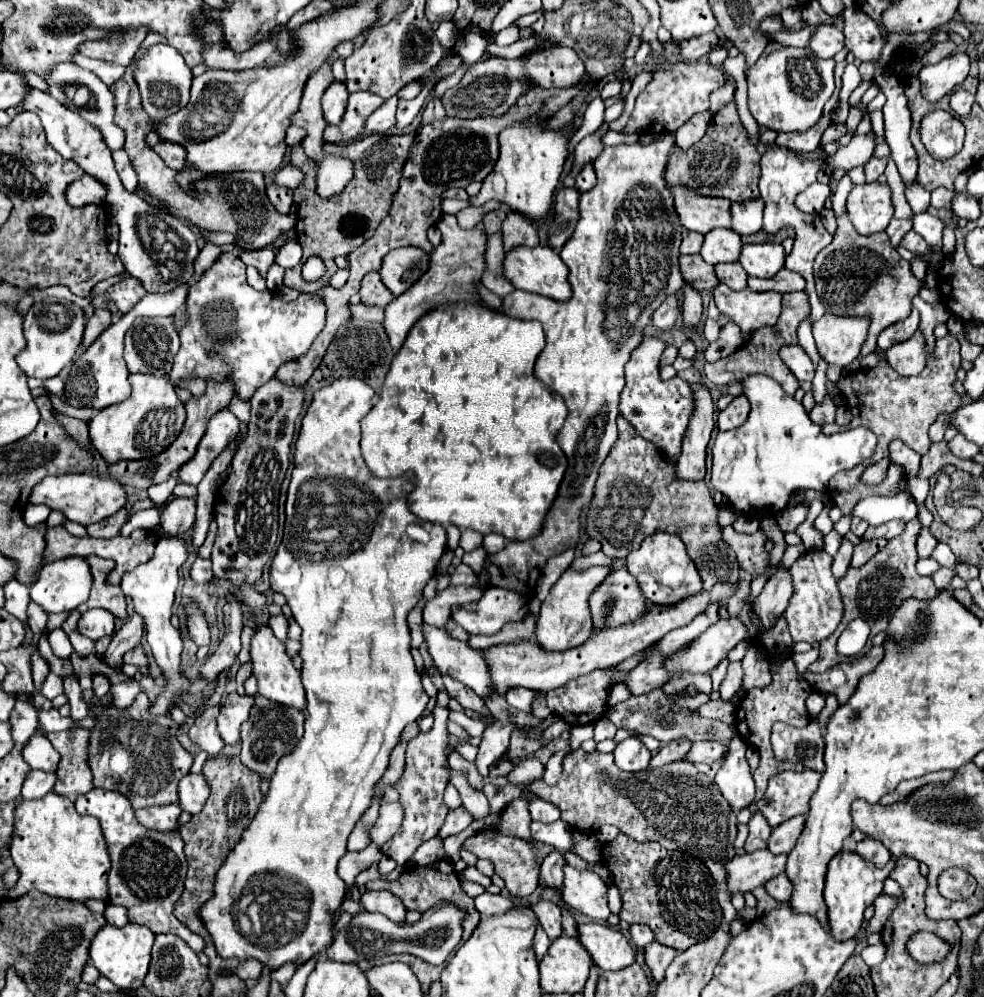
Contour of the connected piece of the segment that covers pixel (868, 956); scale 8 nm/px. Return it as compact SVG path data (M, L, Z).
M879 942L879 944L875 944L875 946L865 946L865 948L861 950L861 958L863 958L863 962L865 962L867 966L879 964L879 962L883 960L883 956L885 956L885 944L883 944L883 942Z

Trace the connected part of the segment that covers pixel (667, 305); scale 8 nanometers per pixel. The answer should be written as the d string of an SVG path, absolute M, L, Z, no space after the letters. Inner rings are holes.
M671 294L667 296L667 300L663 300L663 304L655 310L653 314L653 324L659 332L667 332L673 328L675 320L679 318L681 314L681 308L679 308L679 296L677 294Z

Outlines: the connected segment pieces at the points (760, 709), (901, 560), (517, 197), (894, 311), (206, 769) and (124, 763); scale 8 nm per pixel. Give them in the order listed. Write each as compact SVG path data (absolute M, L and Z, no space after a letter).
M785 660L781 662L779 670L773 674L773 682L771 686L767 688L753 688L745 694L745 700L741 702L739 710L737 710L737 732L739 736L751 746L755 748L759 754L761 754L761 762L759 762L759 768L755 770L755 784L757 784L757 798L755 800L761 800L763 794L765 794L765 788L767 788L767 780L773 776L773 774L779 774L783 772L783 762L777 762L775 756L771 756L771 742L769 742L769 736L771 736L771 726L779 720L791 724L791 726L797 726L797 728L803 728L809 724L809 712L805 708L805 700L807 696L811 694L811 684L807 680L799 680L797 678L797 668L793 664L793 660Z
M913 518L905 524L905 530L889 540L887 548L883 548L883 552L877 552L865 566L861 568L851 568L847 570L847 574L839 580L839 590L841 590L841 596L843 596L843 604L845 604L845 616L843 616L843 622L839 624L839 628L819 644L819 658L809 666L809 672L825 672L827 668L831 668L833 664L839 664L839 662L845 662L847 658L841 656L835 648L837 644L837 638L839 634L845 630L845 626L855 620L855 618L863 618L869 626L871 626L871 636L869 636L869 642L865 646L865 650L871 648L871 640L875 634L887 630L887 624L889 624L889 618L893 616L893 612L899 608L899 604L907 598L917 598L917 600L933 600L937 596L937 588L933 586L933 580L931 576L921 576L915 568L919 556L917 556L917 548L915 548L915 542L917 542L917 536L919 536L919 530L921 530L921 522L919 518Z
M531 118L525 124L515 124L501 132L499 160L491 176L483 180L479 196L471 198L473 206L483 206L487 200L499 200L513 212L519 212L525 218L529 218L535 226L545 222L545 218L551 212L553 192L563 172L563 164L567 158L567 144L573 132L571 126L563 126L559 130L547 130L543 124L545 122L535 122Z
M847 216L837 218L837 222L839 226L833 234L833 242L815 258L817 294L829 314L869 318L869 334L861 348L861 356L867 356L877 350L877 336L881 330L909 316L911 300L919 294L923 284L913 276L909 262L887 244L885 232L861 236Z
M235 744L235 746L225 746L219 752L219 756L207 758L207 762L203 766L203 776L209 784L211 794L209 794L203 810L199 814L191 816L191 820L179 828L179 834L185 842L189 870L187 870L187 878L185 878L185 890L183 890L181 898L175 902L175 916L181 924L185 924L191 932L199 934L205 940L203 952L207 954L209 968L213 972L219 972L221 968L237 968L239 960L223 960L215 952L211 936L203 928L203 922L197 918L197 910L203 904L203 900L211 898L215 874L221 868L221 862L227 858L227 852L231 852L231 848L239 842L239 834L243 832L243 828L247 828L247 824L251 822L251 816L255 816L257 806L261 802L261 790L259 790L261 778L257 772L253 772L245 764L241 764L239 752L241 752L241 746Z
M107 692L103 698L95 702L95 726L91 728L91 738L89 738L89 768L93 772L93 786L101 790L117 790L123 796L127 796L133 804L135 810L139 808L149 808L155 804L175 804L177 802L177 784L179 780L189 774L193 756L179 744L177 740L177 724L173 722L171 708L167 714L153 716L149 712L151 704L145 692L139 692L135 702L127 708L117 708L111 704L111 692Z

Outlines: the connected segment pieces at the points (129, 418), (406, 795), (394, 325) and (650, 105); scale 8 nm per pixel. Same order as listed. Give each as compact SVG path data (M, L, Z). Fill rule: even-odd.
M131 374L129 382L133 390L127 400L99 410L89 420L91 444L107 464L115 464L119 460L141 460L161 454L175 442L185 422L185 406L165 376L157 378L147 374Z
M435 706L433 708L433 716L435 716L433 728L425 734L419 734L417 738L413 738L407 744L407 766L395 786L399 792L399 802L405 808L405 820L403 820L399 832L381 846L381 852L385 856L393 858L397 864L405 864L405 860L409 860L425 840L433 838L439 832L439 828L449 812L447 804L443 802L443 794L449 784L447 754L451 750L449 732L447 732L447 714L449 714L447 708Z
M443 216L439 220L439 230L443 234L443 242L431 252L431 264L427 274L423 274L421 280L417 280L407 292L403 292L401 296L397 296L391 304L385 306L385 320L383 320L383 328L389 336L389 344L391 348L397 352L411 326L423 316L427 314L431 308L435 308L437 304L447 304L447 302L473 302L479 298L477 294L477 282L481 280L483 274L483 256L485 256L485 248L487 248L487 234L483 230L463 230L457 224L455 216Z
M663 62L663 64L657 64L653 80L637 96L635 110L629 118L625 134L643 132L649 128L655 128L659 132L675 132L691 116L707 112L711 92L725 86L727 82L729 82L729 76L721 68L715 68L707 62L699 62L699 64L695 64L695 62L677 62L677 64Z

